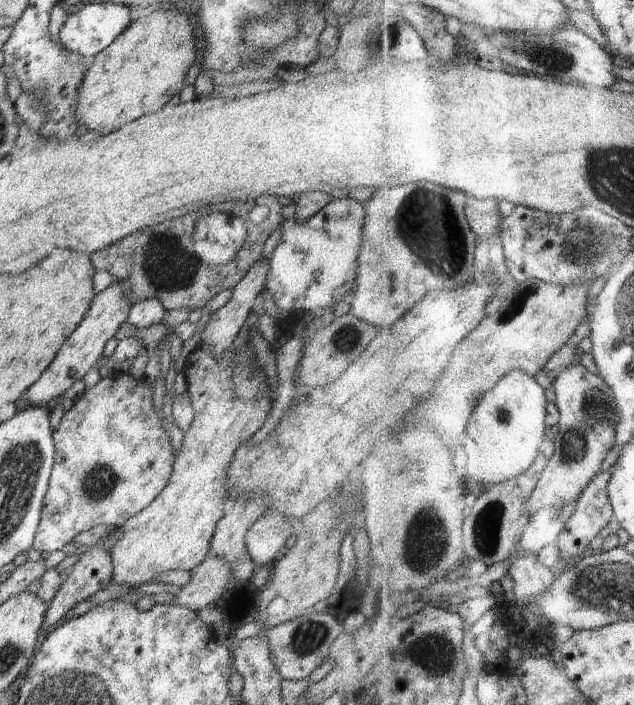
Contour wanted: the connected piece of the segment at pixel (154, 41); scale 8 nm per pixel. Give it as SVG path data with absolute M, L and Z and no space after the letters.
M164 5L149 16L133 21L115 42L94 58L94 64L81 78L74 112L77 124L86 126L88 131L95 131L98 135L106 135L142 116L159 112L186 86L187 71L196 58L192 29L186 14L179 14L175 5Z

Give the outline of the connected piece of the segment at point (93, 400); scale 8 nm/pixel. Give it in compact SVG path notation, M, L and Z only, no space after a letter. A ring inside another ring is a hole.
M116 371L111 378L101 379L96 386L84 391L72 409L65 412L61 424L53 432L55 462L32 549L51 554L93 527L120 528L162 493L172 478L175 456L152 401L153 386L146 384L143 378L135 380L128 373Z

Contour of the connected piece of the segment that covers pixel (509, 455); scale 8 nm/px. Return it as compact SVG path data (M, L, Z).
M524 370L510 372L498 382L496 388L488 390L484 400L474 410L466 434L466 450L474 478L486 484L502 484L521 476L534 466L541 453L540 446L550 430L547 425L549 398L546 389Z

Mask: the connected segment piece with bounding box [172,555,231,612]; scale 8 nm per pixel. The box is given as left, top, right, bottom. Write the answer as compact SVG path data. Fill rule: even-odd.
M208 555L204 564L191 571L191 582L176 594L172 604L194 612L213 607L229 588L230 580L229 565L220 558Z

